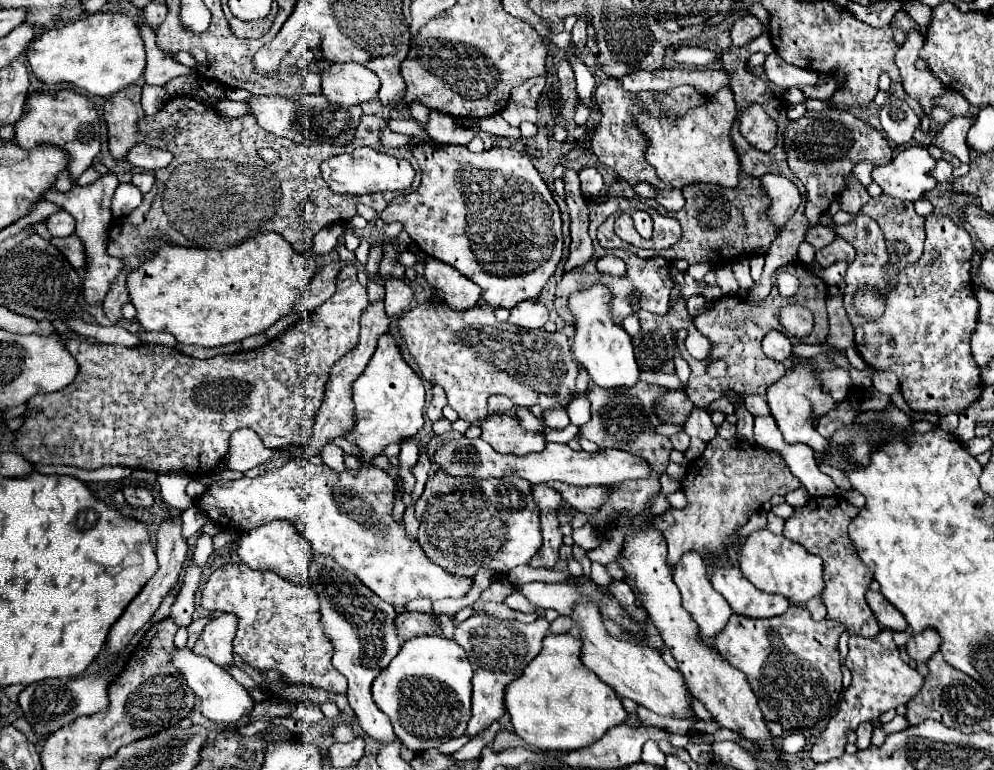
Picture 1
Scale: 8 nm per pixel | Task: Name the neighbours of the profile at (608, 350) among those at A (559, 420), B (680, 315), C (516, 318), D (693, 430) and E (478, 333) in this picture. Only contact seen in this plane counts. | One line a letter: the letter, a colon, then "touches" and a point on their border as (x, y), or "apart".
A: apart
B: touches (634, 355)
C: apart
D: apart
E: touches (572, 351)

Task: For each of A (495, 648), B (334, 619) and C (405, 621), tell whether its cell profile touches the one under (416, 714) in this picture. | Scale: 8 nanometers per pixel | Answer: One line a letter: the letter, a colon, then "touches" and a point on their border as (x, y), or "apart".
A: touches (470, 681)
B: touches (375, 702)
C: touches (418, 636)

